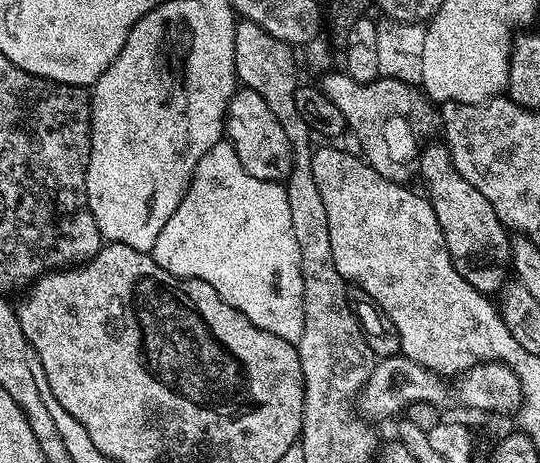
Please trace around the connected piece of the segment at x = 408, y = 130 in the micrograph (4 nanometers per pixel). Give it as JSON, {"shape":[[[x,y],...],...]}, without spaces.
{"shape":[[[345,73],[324,74],[321,89],[341,109],[350,134],[359,138],[358,150],[362,158],[381,177],[394,183],[406,184],[413,175],[421,143],[415,140],[415,127],[411,124],[411,110],[415,107],[415,95],[410,86],[400,80],[380,77],[371,83],[358,83]]]}

